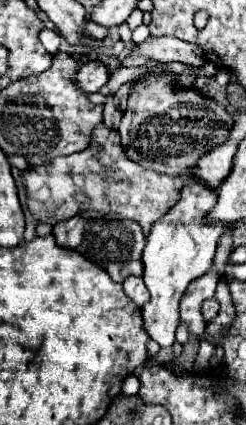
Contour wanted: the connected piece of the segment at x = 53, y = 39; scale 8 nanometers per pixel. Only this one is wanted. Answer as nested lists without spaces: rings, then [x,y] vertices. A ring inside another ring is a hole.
[[[42,30],[40,36],[38,36],[38,40],[40,40],[40,44],[42,44],[50,54],[58,52],[58,46],[60,46],[60,34],[58,34],[58,32],[54,32],[54,30]]]

